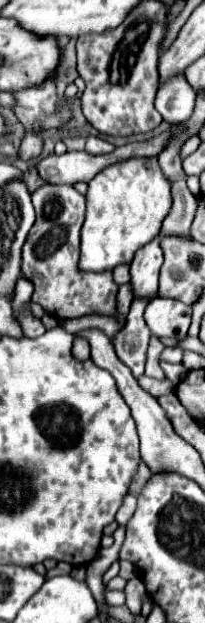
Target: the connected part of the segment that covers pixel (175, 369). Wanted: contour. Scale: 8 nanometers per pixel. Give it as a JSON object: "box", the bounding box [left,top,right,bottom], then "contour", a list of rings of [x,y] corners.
{"box":[160,361,186,385],"contour":[[[162,361],[160,367],[162,367],[164,375],[166,375],[174,385],[178,385],[180,379],[184,379],[184,375],[186,375],[186,369],[184,369],[182,365],[174,365],[174,363],[166,363],[166,361]]]}

